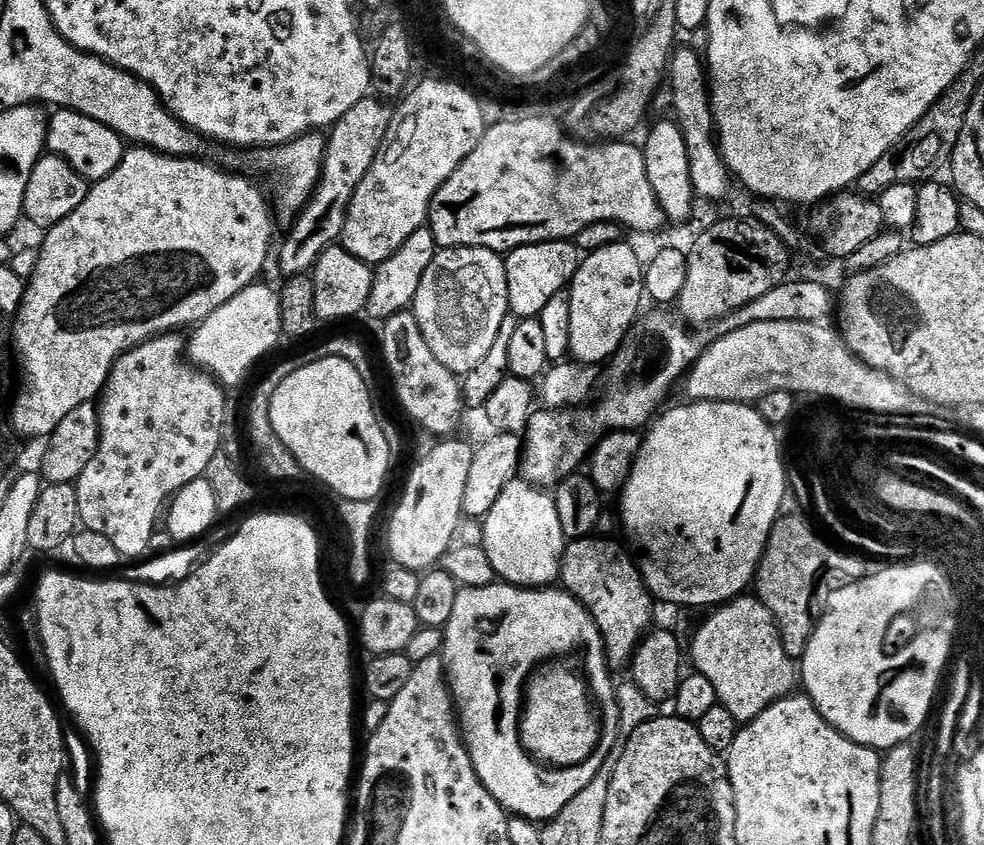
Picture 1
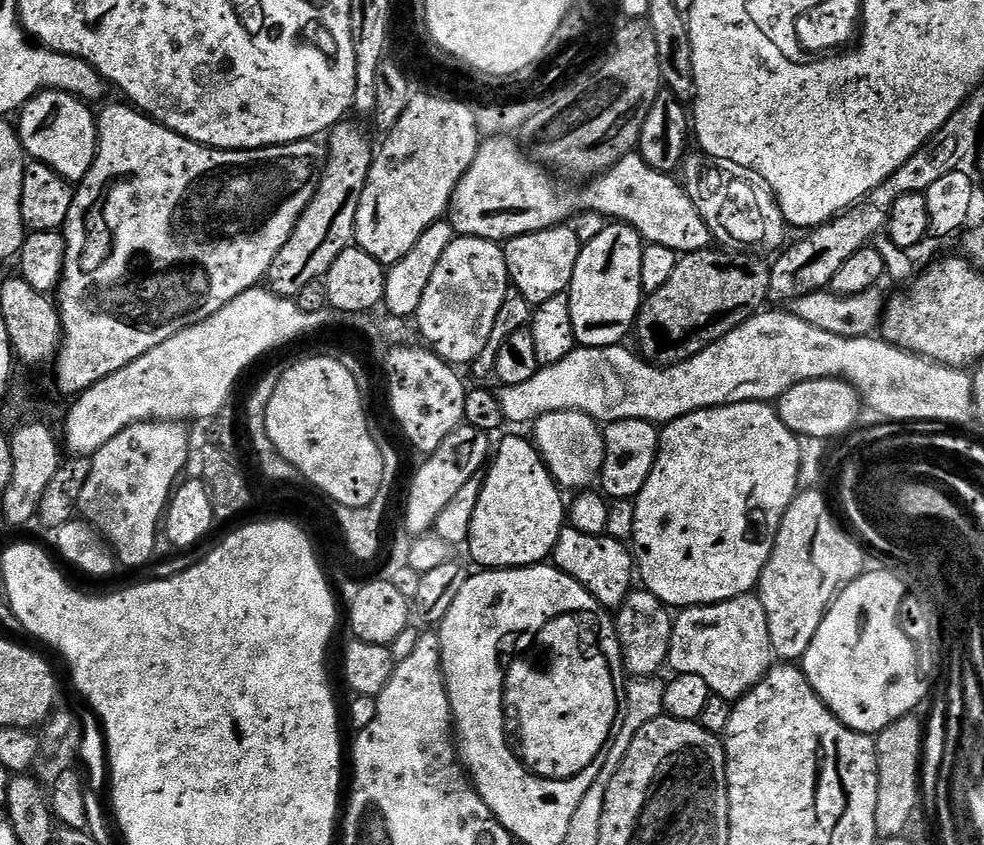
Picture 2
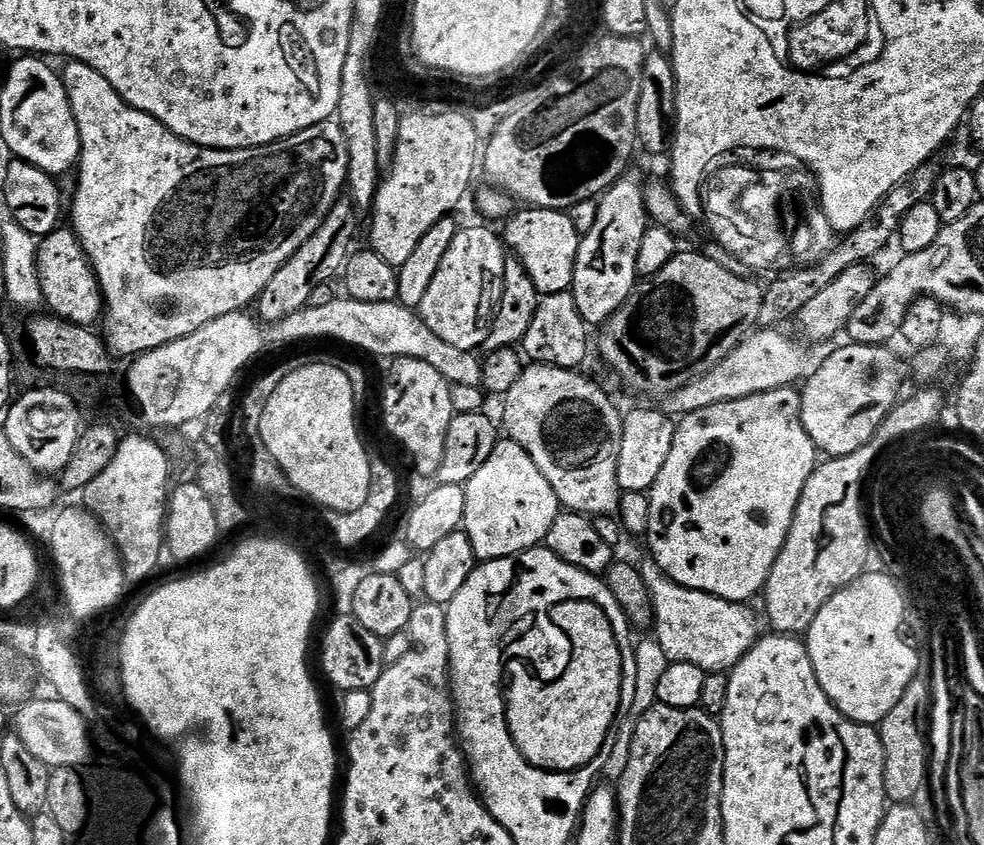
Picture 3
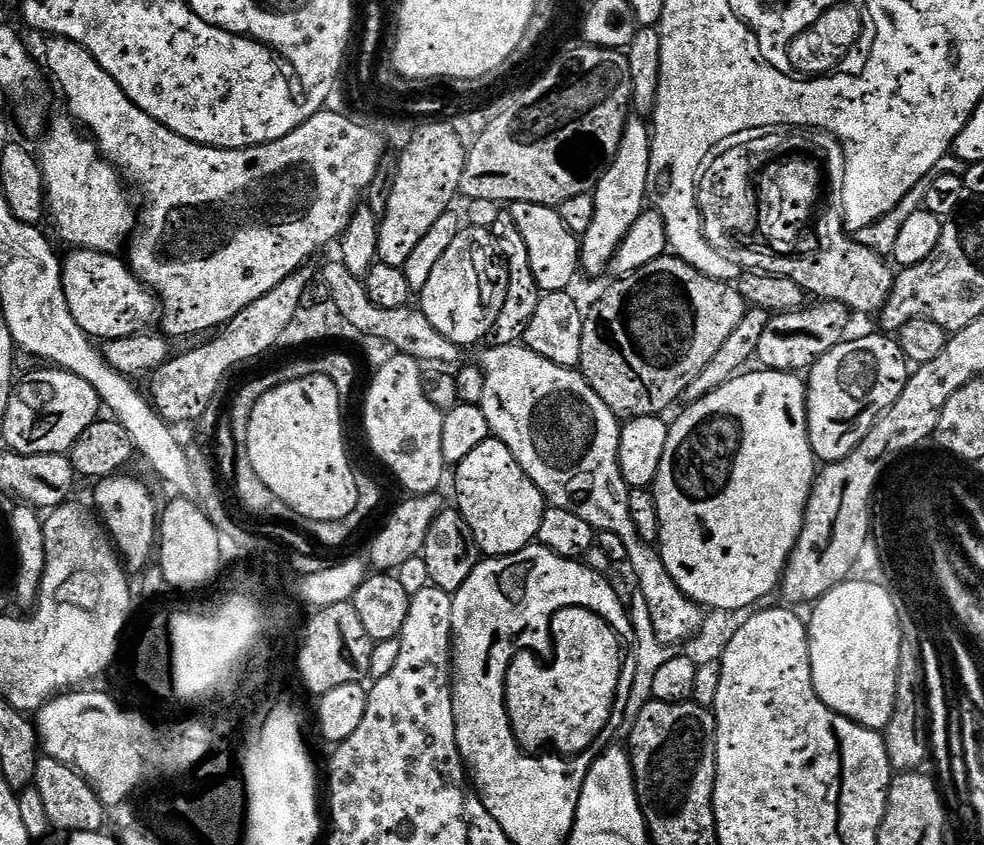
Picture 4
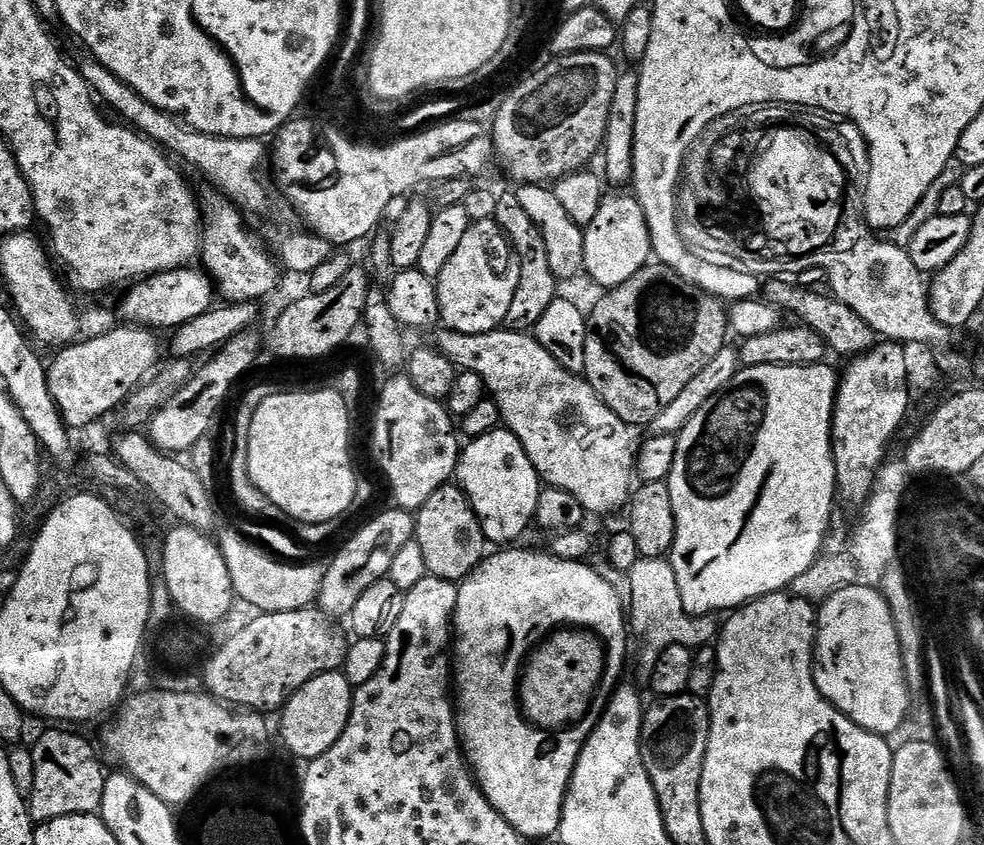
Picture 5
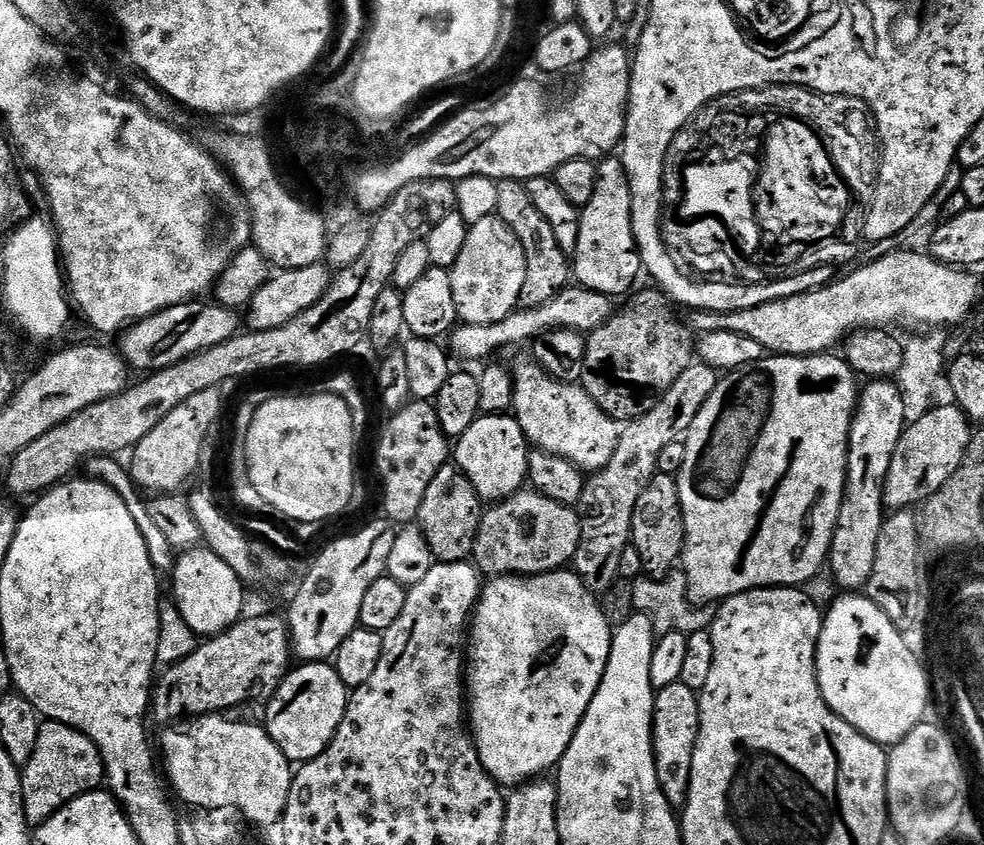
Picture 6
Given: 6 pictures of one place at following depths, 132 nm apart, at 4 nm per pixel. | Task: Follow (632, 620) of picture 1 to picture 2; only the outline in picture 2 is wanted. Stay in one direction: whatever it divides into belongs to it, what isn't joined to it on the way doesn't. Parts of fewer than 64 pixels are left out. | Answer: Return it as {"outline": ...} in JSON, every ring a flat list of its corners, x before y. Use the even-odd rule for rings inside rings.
{"outline":[[565,526,558,534,556,549,553,550,551,559,557,568,560,568,574,582,586,586,590,594,600,603,605,610,616,610,623,603,634,588,634,556,629,545,623,540,616,540,613,536,587,536,582,530,574,530]]}

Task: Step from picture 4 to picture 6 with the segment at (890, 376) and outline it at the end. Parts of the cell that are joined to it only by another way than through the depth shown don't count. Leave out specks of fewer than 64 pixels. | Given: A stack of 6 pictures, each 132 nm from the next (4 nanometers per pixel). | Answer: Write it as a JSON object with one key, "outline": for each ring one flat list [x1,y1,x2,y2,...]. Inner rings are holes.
{"outline":[[874,380,865,385,858,396,856,413,852,416,852,429,848,439,848,473,844,483,844,501,840,507,840,517,834,530,832,548,828,551,826,561,840,590,864,590,870,582,870,576,874,571,874,558,877,557,878,534,886,519,884,502,886,474,890,474,890,458,894,458,898,438,902,438,905,429,905,407,899,385,892,380]]}

